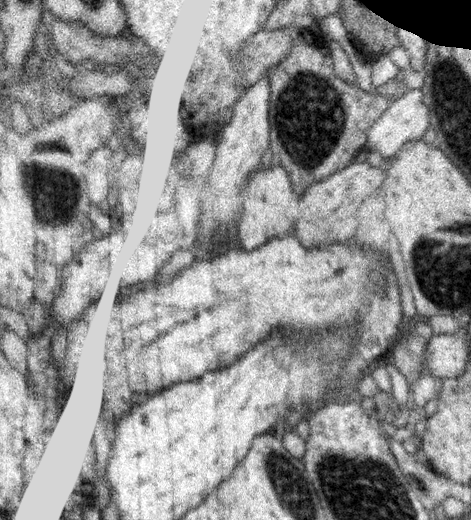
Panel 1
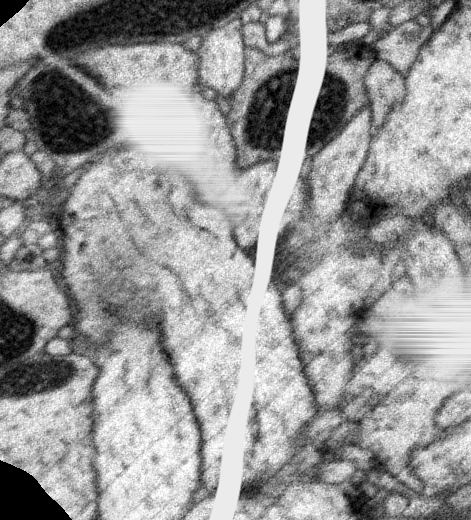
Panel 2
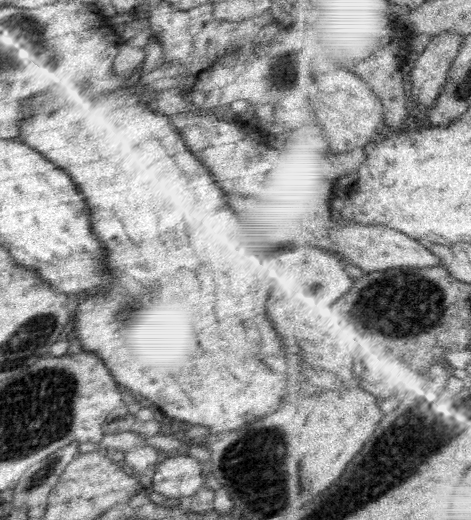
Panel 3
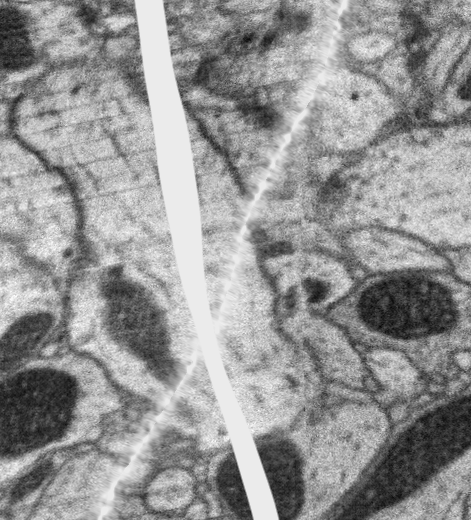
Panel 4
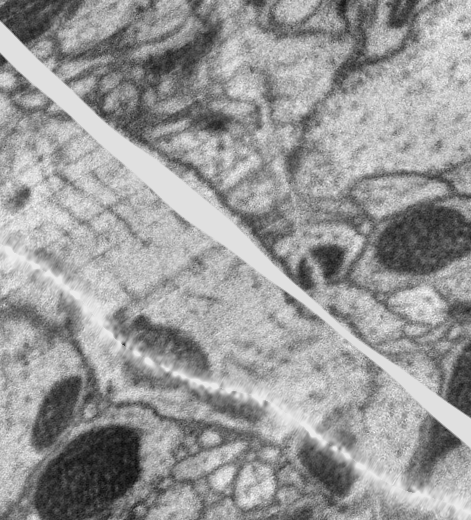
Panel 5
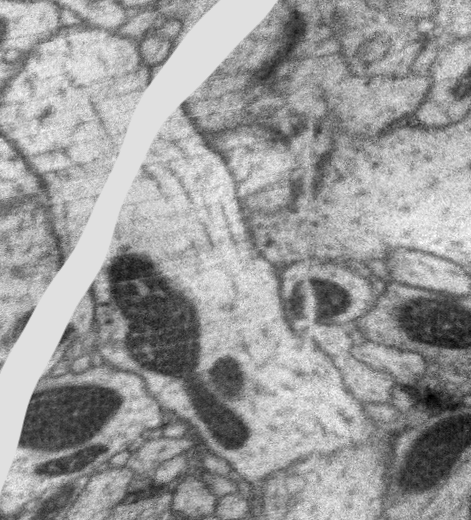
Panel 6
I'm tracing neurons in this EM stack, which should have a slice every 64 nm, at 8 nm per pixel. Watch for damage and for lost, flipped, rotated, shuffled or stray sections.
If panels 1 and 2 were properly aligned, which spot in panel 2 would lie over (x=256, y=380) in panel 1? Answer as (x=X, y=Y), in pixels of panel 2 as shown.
(x=139, y=333)

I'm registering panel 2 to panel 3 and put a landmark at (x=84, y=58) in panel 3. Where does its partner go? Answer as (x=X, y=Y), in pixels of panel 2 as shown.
(x=322, y=506)

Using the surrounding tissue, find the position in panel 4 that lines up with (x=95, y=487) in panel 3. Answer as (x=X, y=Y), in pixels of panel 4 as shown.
(x=90, y=489)

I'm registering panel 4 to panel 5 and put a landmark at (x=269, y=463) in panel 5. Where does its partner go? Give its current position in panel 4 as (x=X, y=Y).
(x=193, y=476)

